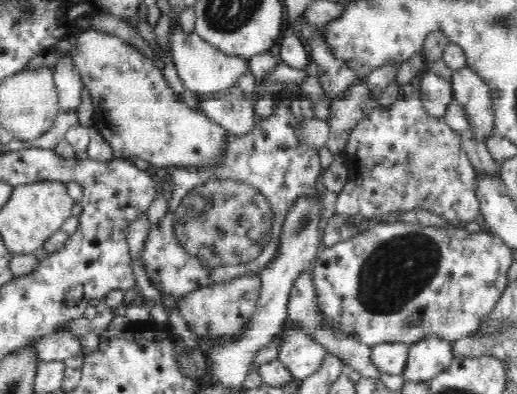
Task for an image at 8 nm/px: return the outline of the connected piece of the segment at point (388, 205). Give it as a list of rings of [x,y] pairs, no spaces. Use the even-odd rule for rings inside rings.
[[[411,83],[401,85],[400,91],[401,95],[392,101],[389,108],[375,106],[371,116],[365,116],[351,130],[345,148],[345,158],[349,160],[351,168],[347,183],[337,192],[335,214],[372,219],[381,214],[421,208],[445,218],[450,227],[462,227],[476,221],[477,216],[480,216],[479,197],[476,193],[479,175],[462,148],[465,136],[453,132],[444,118],[434,118],[425,112],[420,90],[415,89]]]

